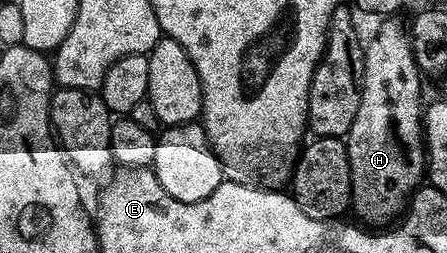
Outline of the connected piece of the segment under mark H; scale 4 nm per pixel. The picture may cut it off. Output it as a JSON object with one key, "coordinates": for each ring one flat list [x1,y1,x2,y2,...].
{"coordinates":[[397,17,386,18,382,23,385,24,374,33,373,40,365,43,359,113,355,113,355,121,351,124,347,136,351,165,351,193,353,194,351,211,352,214,357,214,362,219,358,220,365,225,389,222,392,224,402,214,403,201,408,200,413,192,422,186,427,175,423,142,423,102,421,103,423,72,417,66,413,41,406,24,404,27]]}

